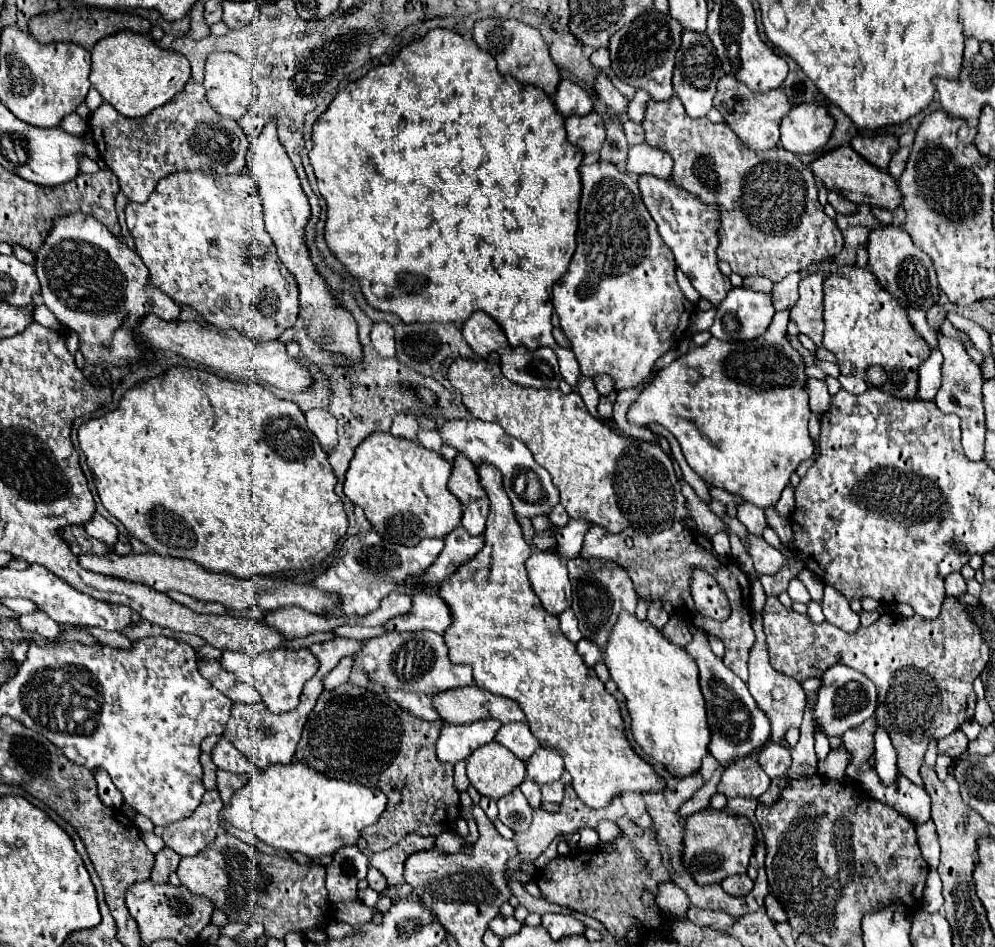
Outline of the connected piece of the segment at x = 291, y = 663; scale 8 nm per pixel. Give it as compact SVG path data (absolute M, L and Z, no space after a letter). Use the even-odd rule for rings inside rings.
M315 632L315 634L309 634L305 638L295 638L287 644L287 650L263 652L263 654L255 656L249 666L237 670L235 674L237 674L239 680L249 682L259 690L267 710L271 710L273 714L289 712L299 702L299 690L303 690L305 682L309 678L313 678L317 668L319 668L319 660L311 654L311 650L309 648L299 648L299 646L311 646L315 642L325 642L325 640L333 640L333 638L335 638L335 632ZM291 648L297 648L297 650L291 650Z

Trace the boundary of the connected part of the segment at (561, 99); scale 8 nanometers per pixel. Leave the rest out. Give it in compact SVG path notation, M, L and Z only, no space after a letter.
M561 80L557 94L555 94L555 106L559 110L559 114L567 116L585 116L593 110L593 100L589 96L589 92L585 88L581 88L577 82L573 80Z

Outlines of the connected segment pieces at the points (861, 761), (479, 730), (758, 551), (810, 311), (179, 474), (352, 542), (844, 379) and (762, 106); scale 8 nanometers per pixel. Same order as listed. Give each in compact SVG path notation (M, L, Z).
M875 718L863 720L863 724L847 730L843 738L843 746L851 752L851 762L847 766L847 776L857 778L857 770L869 770L869 758L873 756L873 732L875 732Z
M495 718L483 722L471 722L467 726L445 724L437 740L437 756L439 760L451 764L467 760L475 748L493 742L499 728L501 722Z
M747 534L747 546L758 574L773 575L782 568L785 556L771 544L767 544L763 536Z
M809 274L799 282L799 300L791 308L791 320L799 326L801 334L817 344L815 356L823 362L837 362L837 358L821 346L823 336L823 274Z
M171 368L167 374L155 376L139 386L131 388L123 398L117 410L93 418L79 428L79 446L87 456L87 466L93 472L95 486L101 498L101 504L143 544L163 556L177 556L193 560L205 566L211 572L229 572L239 578L251 578L255 574L277 574L293 568L313 568L321 564L335 548L337 540L347 532L347 514L341 498L333 492L335 474L327 462L327 454L321 450L315 434L309 430L303 412L295 402L281 400L271 394L265 386L257 382L233 382L223 380L211 372L197 368Z
M359 532L355 536L349 536L341 546L341 550L337 552L337 556L333 558L331 568L313 582L317 588L323 588L327 592L337 592L341 596L341 606L333 612L327 612L325 616L331 614L363 616L377 610L383 596L395 592L409 576L427 570L435 562L441 550L443 550L443 540L437 538L425 538L417 546L407 548L383 540L381 536L377 536L377 532Z
M839 376L839 382L847 392L853 392L853 394L861 394L863 390L867 390L867 382L855 376Z
M727 74L719 80L717 96L715 96L713 104L723 114L729 128L743 140L743 144L747 144L749 148L753 148L757 152L769 150L779 142L781 118L793 106L781 88L771 90L771 92L753 92L753 90L747 90L747 86L743 86L743 82L735 80L733 74Z

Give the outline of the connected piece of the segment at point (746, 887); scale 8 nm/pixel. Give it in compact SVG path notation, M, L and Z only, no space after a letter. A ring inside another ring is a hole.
M735 874L735 876L729 876L729 878L725 878L723 882L721 882L721 886L723 886L723 890L727 892L727 894L733 894L733 896L745 896L747 892L751 892L751 888L753 888L753 880L747 876L747 874Z

